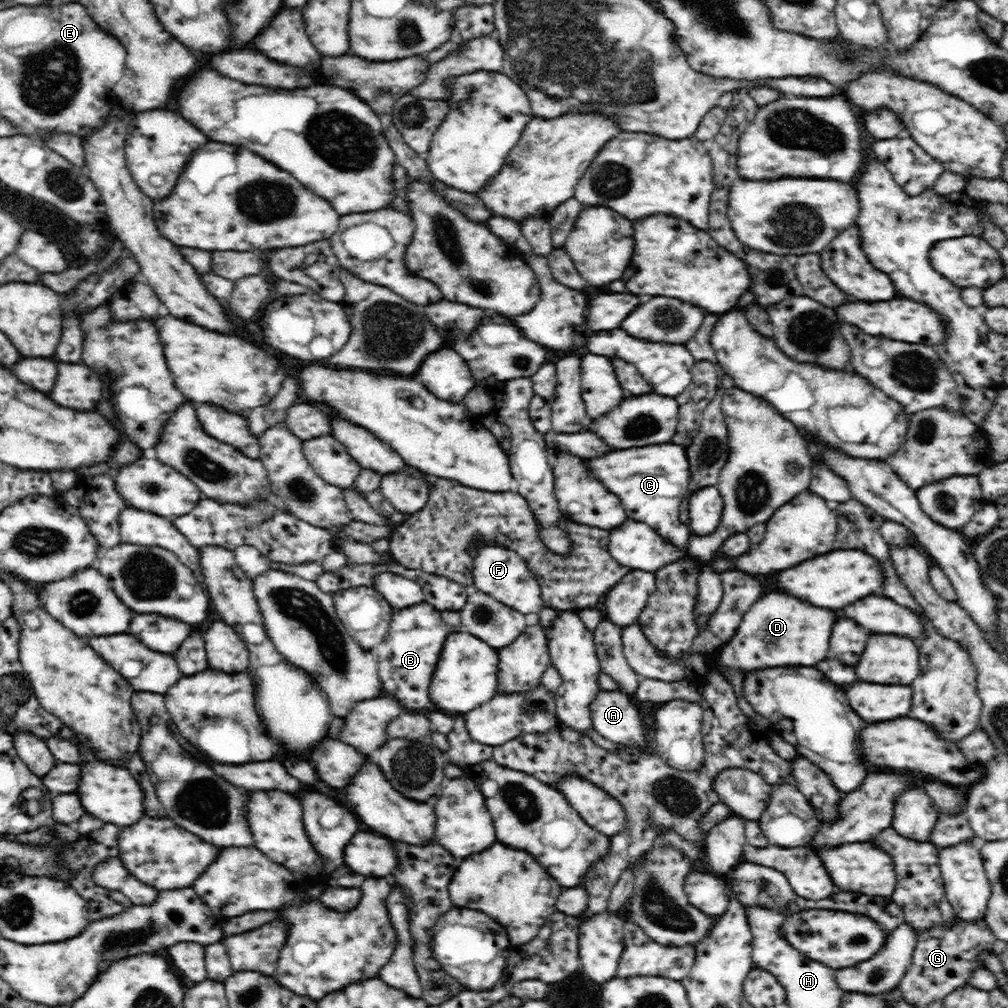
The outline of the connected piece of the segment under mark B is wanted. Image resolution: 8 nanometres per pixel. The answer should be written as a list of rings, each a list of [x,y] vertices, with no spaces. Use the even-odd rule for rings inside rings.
[[[416,604],[416,608],[404,608],[404,612],[392,614],[392,624],[388,636],[376,648],[379,677],[398,703],[404,704],[407,711],[416,712],[432,704],[428,700],[428,686],[432,680],[432,670],[440,660],[440,652],[448,638],[448,628],[440,612],[430,604]],[[414,708],[414,710],[408,710]]]

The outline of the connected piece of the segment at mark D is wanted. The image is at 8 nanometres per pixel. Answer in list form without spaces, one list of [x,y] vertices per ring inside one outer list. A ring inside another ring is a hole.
[[[772,592],[758,600],[743,614],[734,636],[721,648],[720,660],[743,674],[760,671],[761,667],[814,666],[828,656],[828,640],[836,612],[816,608],[790,594]]]

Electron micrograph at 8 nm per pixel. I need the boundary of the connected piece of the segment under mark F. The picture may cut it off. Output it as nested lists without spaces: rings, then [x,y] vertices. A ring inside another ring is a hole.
[[[488,545],[486,548],[480,548],[472,568],[472,582],[476,585],[474,591],[486,593],[522,614],[540,612],[545,607],[539,581],[531,573],[524,559],[512,549],[500,545]]]

